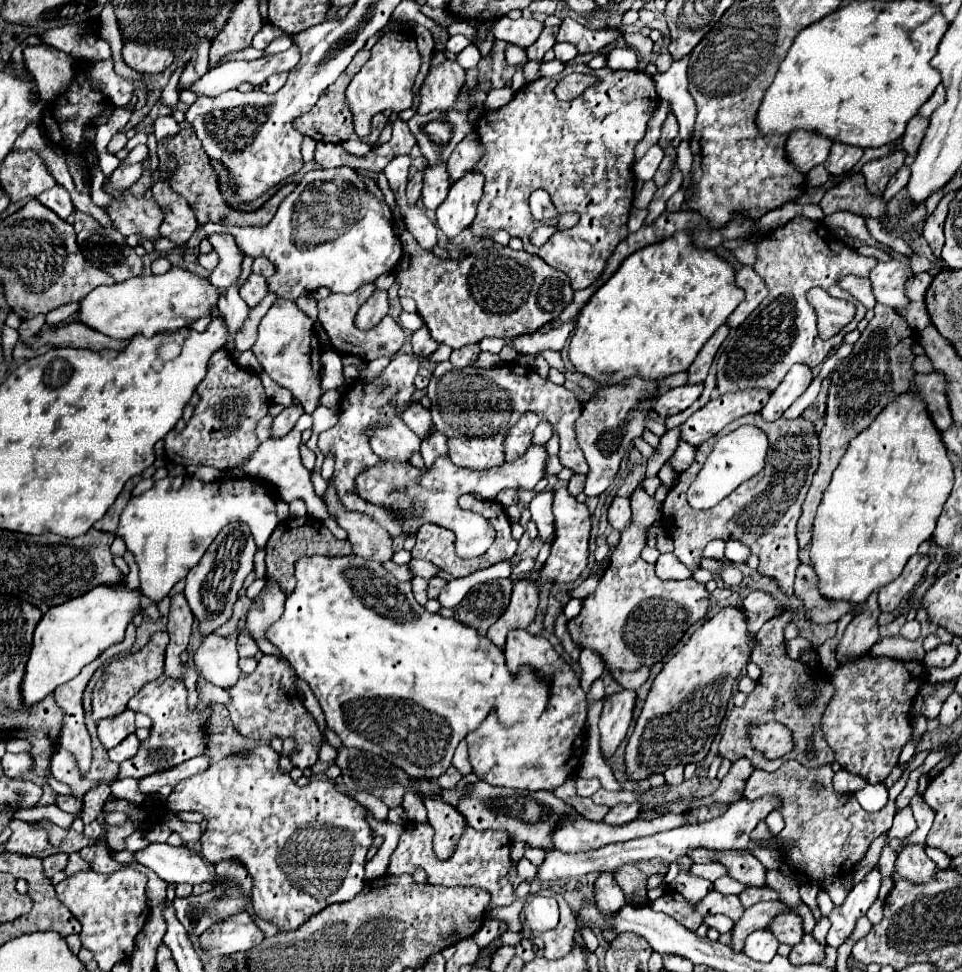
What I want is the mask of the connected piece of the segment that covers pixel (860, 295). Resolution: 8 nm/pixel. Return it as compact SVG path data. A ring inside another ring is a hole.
M849 275L849 277L839 279L837 285L839 285L843 291L851 293L855 299L859 299L867 309L873 309L873 307L875 307L875 297L873 297L873 293L871 293L871 283L869 283L869 279Z

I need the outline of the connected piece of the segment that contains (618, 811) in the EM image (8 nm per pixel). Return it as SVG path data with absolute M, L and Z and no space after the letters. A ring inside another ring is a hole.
M621 803L621 805L615 805L613 809L609 809L609 813L605 815L603 821L609 823L609 825L623 825L623 823L629 823L629 821L637 819L639 811L641 811L639 803L631 803L631 805Z

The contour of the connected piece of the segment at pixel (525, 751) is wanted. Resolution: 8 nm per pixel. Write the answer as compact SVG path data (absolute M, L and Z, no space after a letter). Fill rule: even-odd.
M525 629L511 631L507 635L503 653L511 671L517 671L521 663L527 663L537 667L545 675L553 675L555 679L547 709L543 711L535 727L507 729L491 713L477 731L471 731L465 737L469 745L469 761L473 765L473 773L479 775L489 785L529 789L529 791L539 791L539 789L553 791L567 779L567 775L575 773L579 767L581 749L585 741L585 719L587 719L585 691L581 689L573 669L555 653L553 645L545 637L529 635ZM569 759L571 767L565 767Z

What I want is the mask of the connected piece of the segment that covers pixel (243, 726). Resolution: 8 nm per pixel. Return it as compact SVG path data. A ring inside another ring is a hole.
M263 655L257 669L249 675L241 675L241 679L227 691L231 695L227 709L231 713L235 729L241 735L263 739L263 741L269 741L275 735L281 739L293 737L297 741L297 751L291 755L293 767L305 769L305 767L315 765L323 737L315 719L307 713L307 709L297 697L293 669L289 667L287 661L281 661L275 655Z

